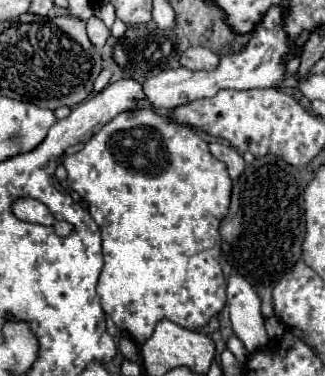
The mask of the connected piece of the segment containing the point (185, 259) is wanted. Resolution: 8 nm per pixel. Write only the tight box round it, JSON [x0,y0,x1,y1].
[63,109,231,345]

